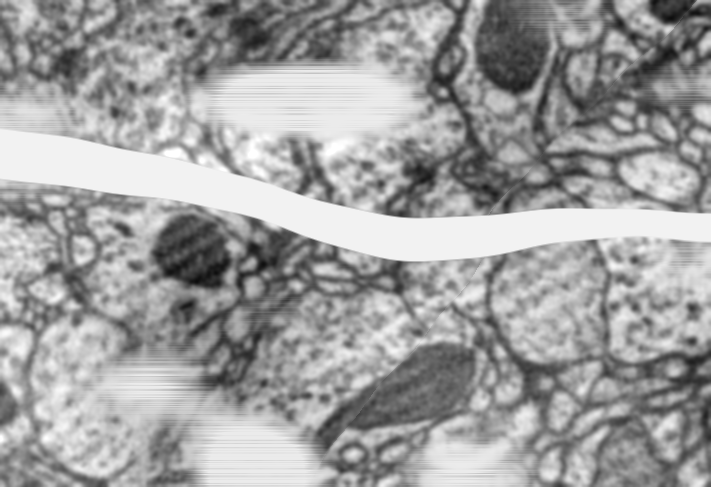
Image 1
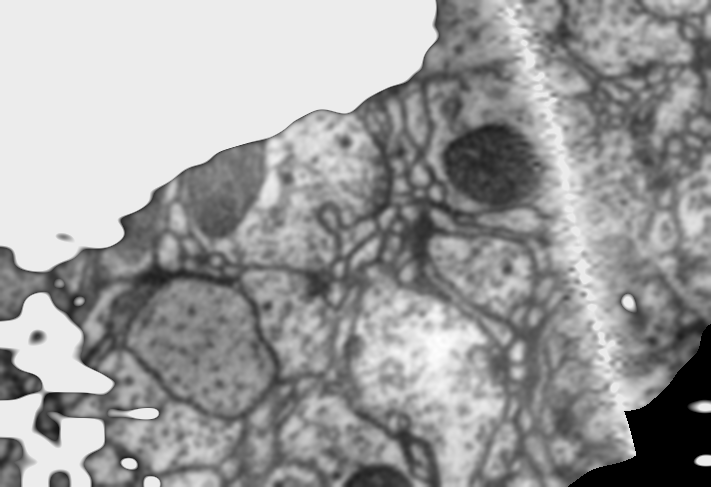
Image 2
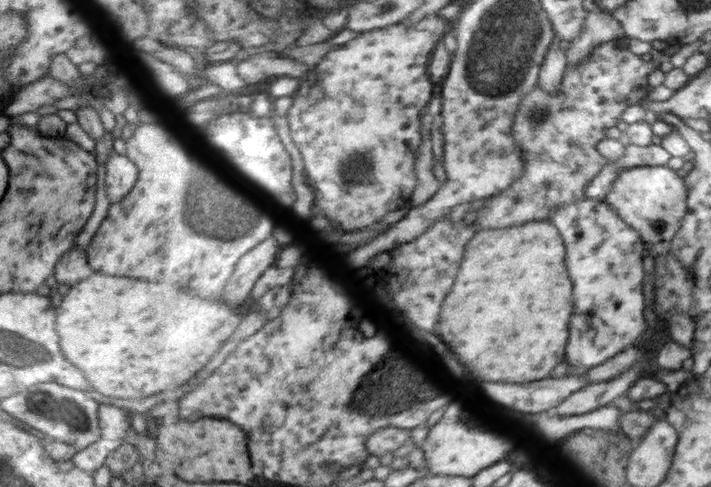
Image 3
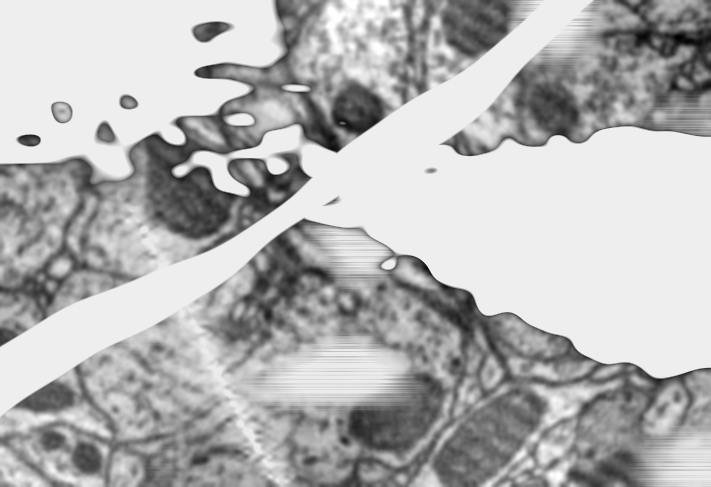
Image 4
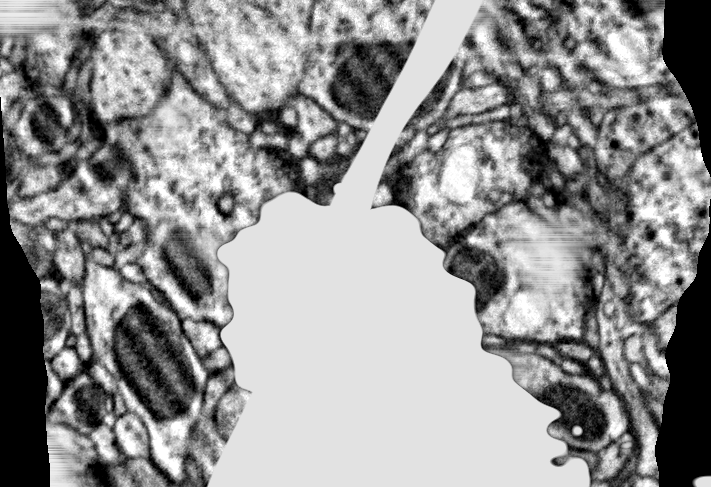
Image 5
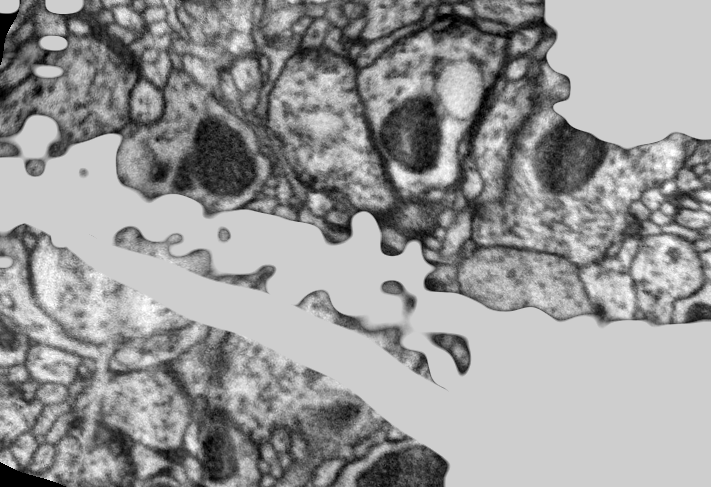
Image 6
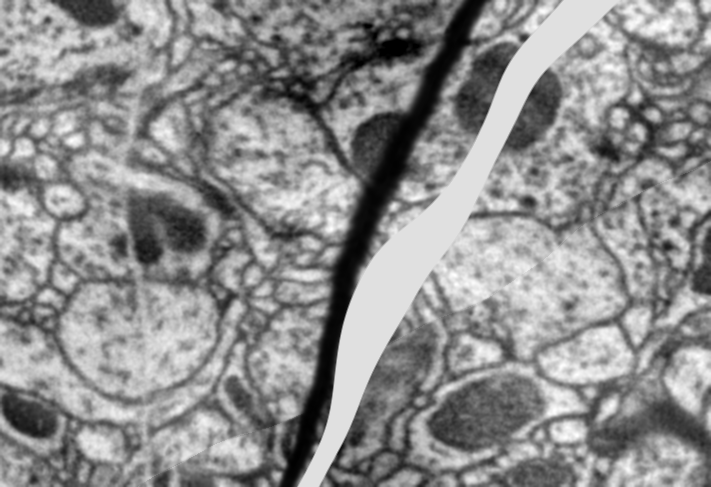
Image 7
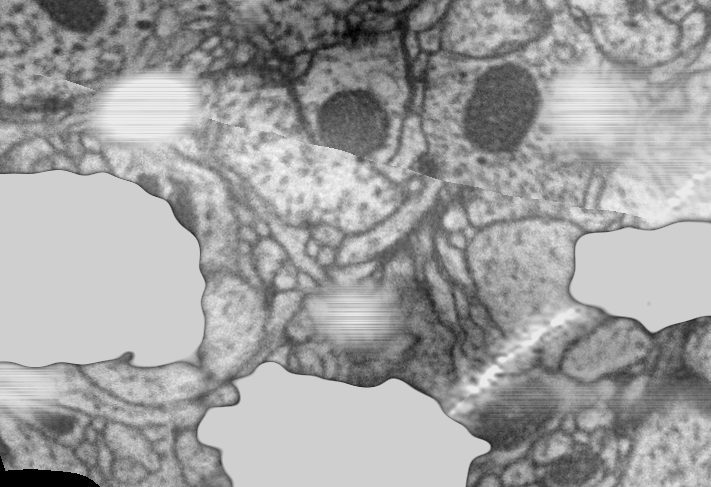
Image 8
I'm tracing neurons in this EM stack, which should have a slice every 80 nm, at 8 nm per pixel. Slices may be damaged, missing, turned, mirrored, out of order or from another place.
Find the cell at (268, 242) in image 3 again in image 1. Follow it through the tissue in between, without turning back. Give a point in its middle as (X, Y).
(202, 346)

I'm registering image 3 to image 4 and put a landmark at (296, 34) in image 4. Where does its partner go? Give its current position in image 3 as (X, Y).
(294, 95)

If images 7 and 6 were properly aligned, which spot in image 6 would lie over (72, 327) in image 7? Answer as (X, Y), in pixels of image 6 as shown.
(52, 256)

